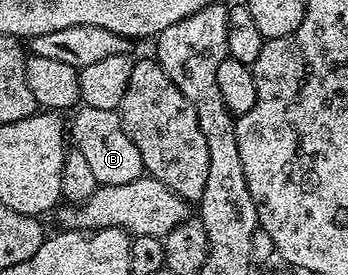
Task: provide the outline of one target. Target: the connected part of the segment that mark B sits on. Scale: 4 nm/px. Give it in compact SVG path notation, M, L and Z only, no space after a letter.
M82 104L73 115L73 125L71 121L67 129L72 148L77 149L79 155L85 156L98 186L122 185L143 176L143 155L139 155L139 147L131 143L131 135L127 135L118 110L102 111L99 107Z

